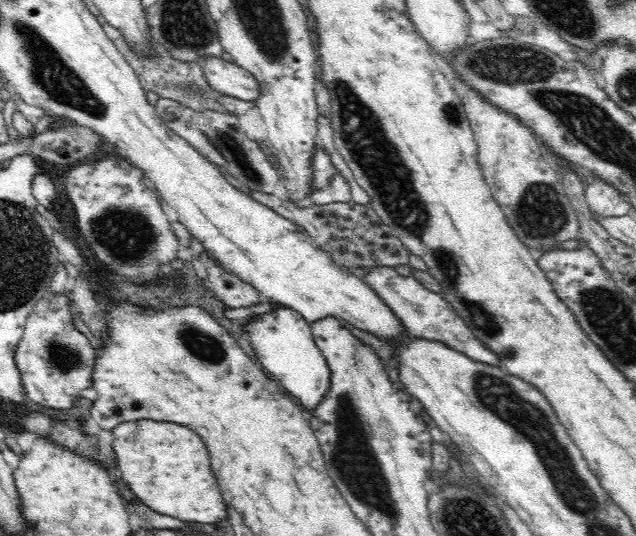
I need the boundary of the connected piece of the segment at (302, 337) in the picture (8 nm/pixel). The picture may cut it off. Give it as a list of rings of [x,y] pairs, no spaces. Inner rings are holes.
[[[276,305],[270,313],[256,313],[258,317],[250,319],[244,325],[246,339],[252,343],[252,351],[256,357],[256,363],[273,379],[286,393],[286,397],[294,403],[298,403],[302,409],[314,409],[324,399],[330,387],[330,368],[326,363],[325,356],[318,349],[308,322],[299,311],[293,310],[286,305]]]

